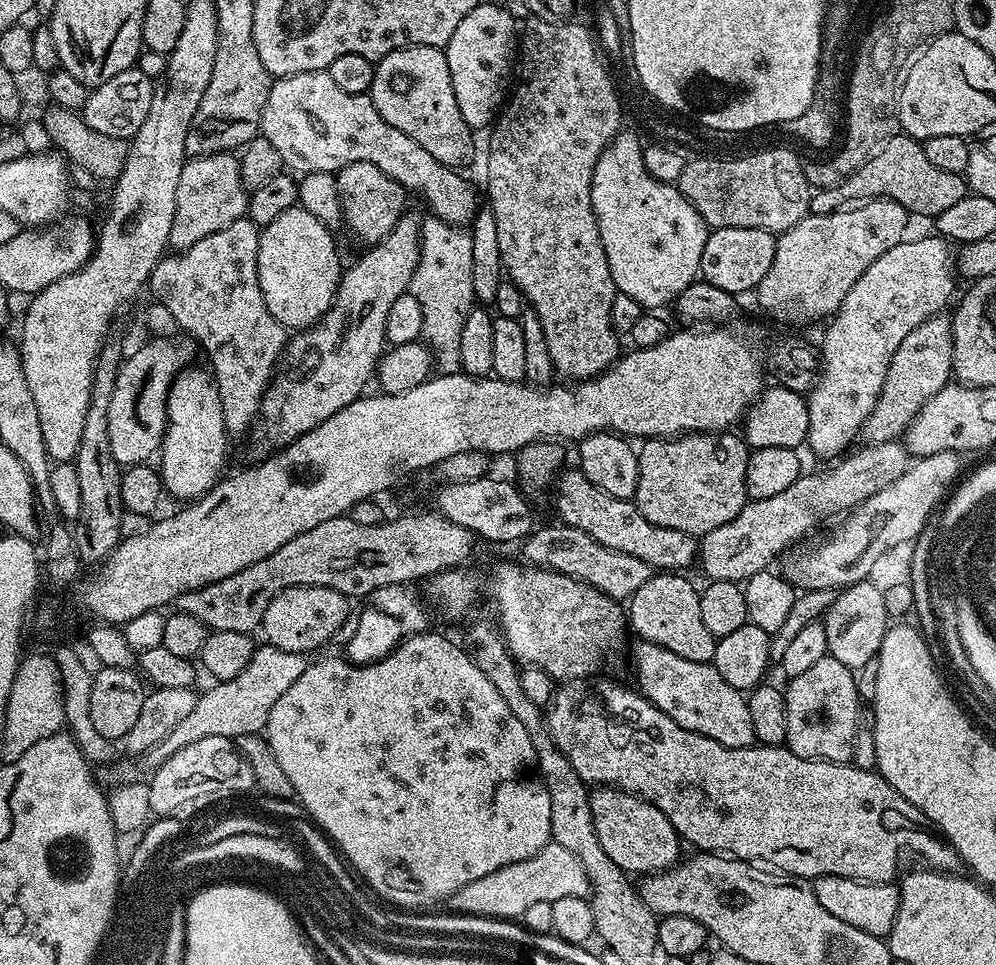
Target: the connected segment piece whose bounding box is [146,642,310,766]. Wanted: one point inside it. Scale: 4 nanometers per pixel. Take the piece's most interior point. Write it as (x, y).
(240, 706)

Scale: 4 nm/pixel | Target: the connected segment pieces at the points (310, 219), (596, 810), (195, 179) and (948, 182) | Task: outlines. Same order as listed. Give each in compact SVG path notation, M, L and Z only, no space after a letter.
M299 206L263 225L258 246L258 282L270 314L286 330L303 330L317 324L336 297L342 263L332 236L314 214Z
M600 786L591 793L592 821L598 834L598 842L602 842L602 850L614 858L621 870L629 874L651 874L665 871L681 859L682 841L677 836L674 826L662 814L640 796L631 796L620 788Z
M232 152L191 157L182 170L182 178L178 178L169 249L183 250L194 246L194 242L202 242L202 238L210 238L210 234L218 234L218 230L226 230L230 222L241 219L247 213L248 197L240 178L239 159Z
M898 134L894 138L890 138L890 142L886 142L886 146L882 146L882 150L874 153L858 171L850 174L836 187L813 191L810 208L817 216L829 216L831 212L841 211L853 202L879 198L898 202L913 217L929 216L929 218L935 218L950 206L956 205L964 195L966 195L966 180L963 175L950 174L950 170L938 170L938 166L933 166L926 158L924 145L921 141L914 139L913 136Z

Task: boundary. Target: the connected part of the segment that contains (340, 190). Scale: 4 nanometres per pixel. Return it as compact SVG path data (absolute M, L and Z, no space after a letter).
M354 162L335 173L335 178L343 227L348 227L364 246L377 244L382 238L386 238L386 234L394 230L400 217L405 215L406 193L403 186L394 182L394 178L382 174L378 166L370 162Z

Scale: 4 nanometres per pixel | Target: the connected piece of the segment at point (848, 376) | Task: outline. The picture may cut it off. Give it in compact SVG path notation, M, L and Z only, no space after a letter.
M931 235L921 240L905 238L898 246L890 246L882 258L870 262L862 278L850 286L840 309L827 321L824 341L818 344L816 383L806 396L810 414L806 448L818 459L828 460L824 462L843 457L857 443L860 427L878 402L890 358L902 346L902 338L914 326L922 326L926 318L947 309L944 307L952 296L954 252L943 236Z

